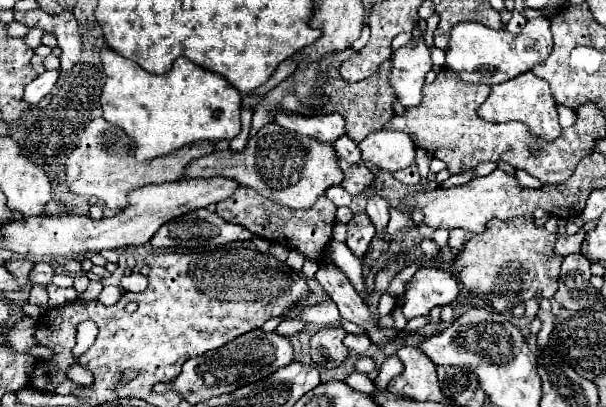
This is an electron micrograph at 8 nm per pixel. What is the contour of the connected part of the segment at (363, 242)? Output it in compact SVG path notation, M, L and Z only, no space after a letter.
M355 213L353 219L347 223L347 247L357 255L363 257L369 251L369 243L375 237L375 225L369 221L367 213Z

